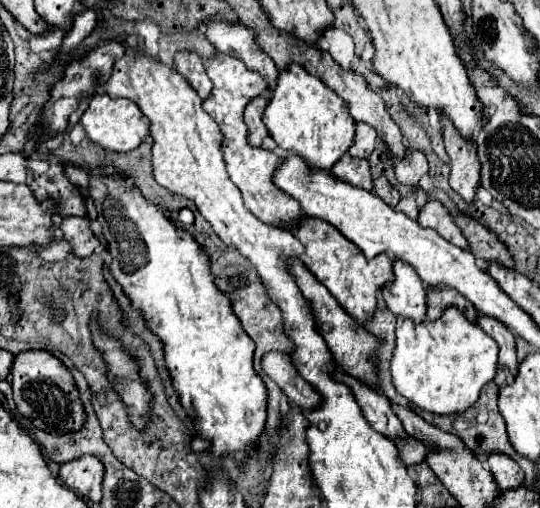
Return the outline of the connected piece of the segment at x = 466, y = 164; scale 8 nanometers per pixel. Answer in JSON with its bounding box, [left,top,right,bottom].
[442,118,480,204]

